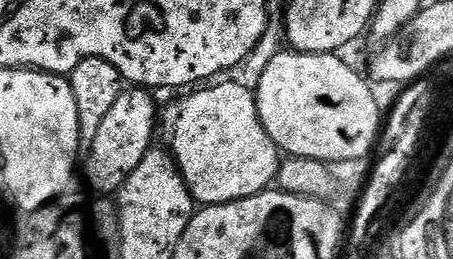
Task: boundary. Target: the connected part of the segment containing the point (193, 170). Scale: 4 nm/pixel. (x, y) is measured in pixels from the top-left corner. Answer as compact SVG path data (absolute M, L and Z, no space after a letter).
M217 82L215 85L205 86L203 89L193 90L191 93L188 93L188 94L193 93L193 95L188 95L185 97L185 99L180 99L177 101L177 103L170 104L169 107L165 109L165 111L164 108L162 111L162 131L165 131L165 133L168 135L172 135L172 144L170 144L170 150L172 153L172 158L175 159L176 161L176 168L180 170L180 176L182 176L186 181L186 185L188 186L188 192L190 192L190 194L192 195L193 200L195 200L195 202L200 205L211 205L213 203L233 203L234 201L238 201L239 199L245 199L246 197L250 197L251 195L257 195L257 193L259 193L260 191L269 190L269 188L271 188L273 184L275 184L276 174L278 173L278 169L280 168L280 164L282 162L282 152L280 148L277 147L276 142L274 142L274 140L268 136L268 134L266 133L266 129L262 125L262 121L258 117L258 109L256 108L256 97L253 88L251 86L243 87L243 85L240 83L220 83L220 84L219 83L220 82Z

